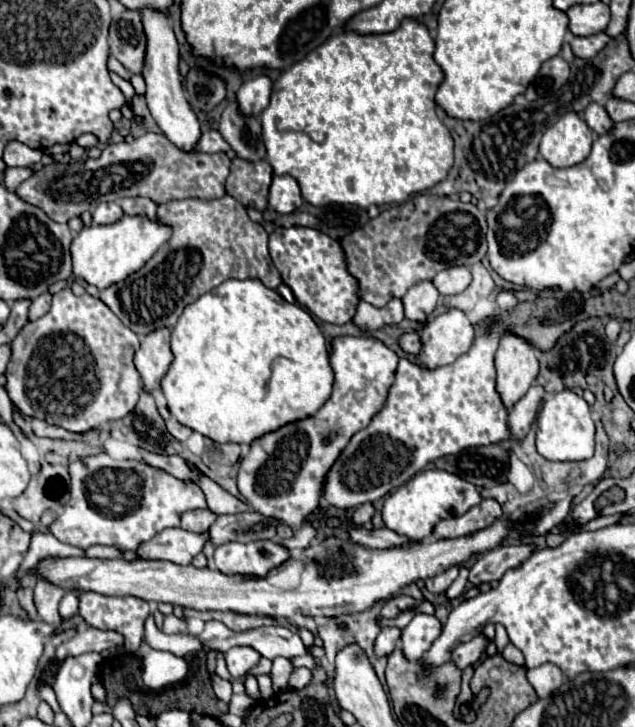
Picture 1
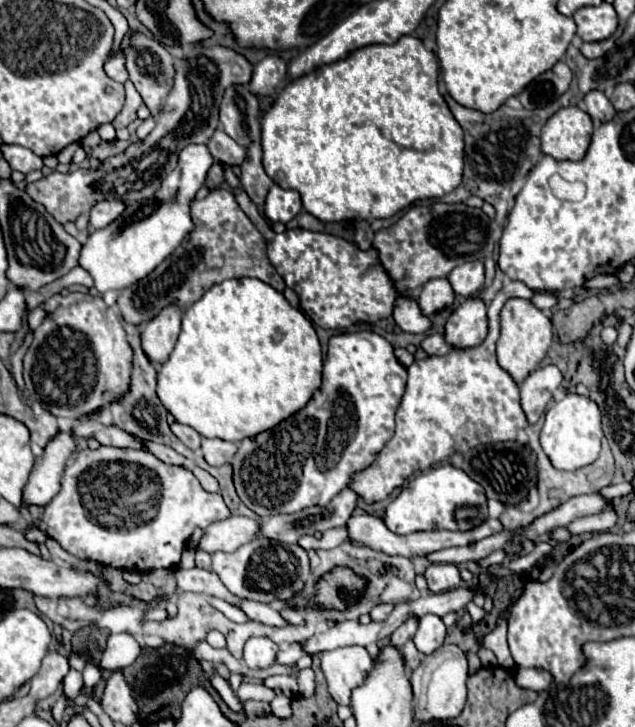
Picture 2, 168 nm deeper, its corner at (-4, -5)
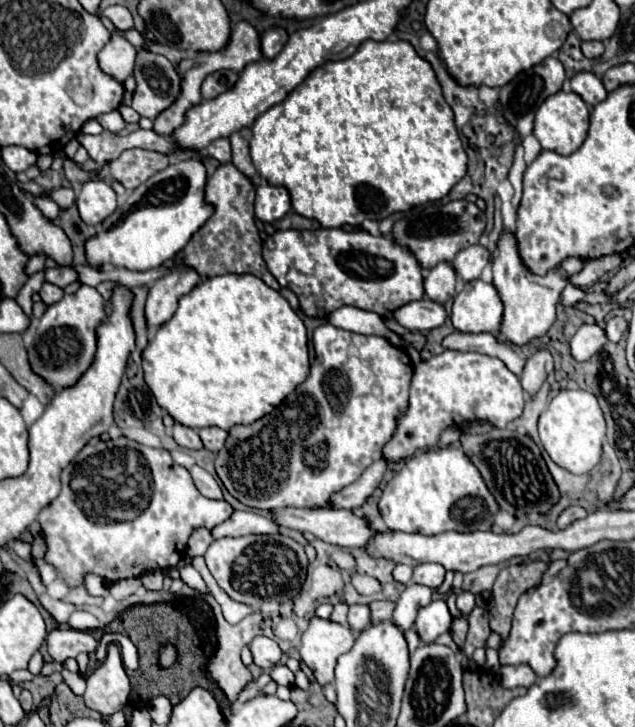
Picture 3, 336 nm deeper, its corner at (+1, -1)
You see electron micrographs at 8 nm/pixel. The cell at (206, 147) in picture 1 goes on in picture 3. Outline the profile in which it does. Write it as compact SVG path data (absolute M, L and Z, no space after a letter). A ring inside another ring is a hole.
M217 138L213 140L213 144L209 144L209 148L205 148L205 152L219 160L221 164L225 162L231 162L231 144L229 144L229 138Z

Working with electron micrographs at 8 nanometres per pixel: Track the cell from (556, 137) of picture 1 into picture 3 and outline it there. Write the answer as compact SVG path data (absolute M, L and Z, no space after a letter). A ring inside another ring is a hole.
M557 92L549 96L537 110L533 134L541 142L543 150L553 150L557 154L573 154L585 140L589 128L589 108L575 92Z

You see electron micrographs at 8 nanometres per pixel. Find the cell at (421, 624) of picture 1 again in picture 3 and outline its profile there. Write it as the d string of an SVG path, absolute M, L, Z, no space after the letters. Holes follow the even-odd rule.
M433 600L425 608L419 610L415 626L417 634L423 642L435 642L443 632L449 632L453 616L445 604L445 600Z

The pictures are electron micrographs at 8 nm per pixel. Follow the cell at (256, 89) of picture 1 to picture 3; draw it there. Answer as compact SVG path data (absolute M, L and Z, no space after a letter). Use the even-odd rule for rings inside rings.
M281 28L269 30L261 38L261 54L263 54L263 58L273 60L281 52L281 48L285 46L285 42L287 42L287 32L285 30L281 30Z

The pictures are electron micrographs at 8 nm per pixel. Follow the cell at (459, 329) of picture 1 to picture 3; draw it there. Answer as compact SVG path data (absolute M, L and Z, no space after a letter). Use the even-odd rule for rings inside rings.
M471 280L453 300L451 322L453 328L459 332L493 334L501 324L501 314L503 314L503 304L493 284Z

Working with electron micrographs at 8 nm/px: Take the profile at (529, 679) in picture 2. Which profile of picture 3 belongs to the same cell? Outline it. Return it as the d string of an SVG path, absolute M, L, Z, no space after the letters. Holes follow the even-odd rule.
M519 664L519 666L501 666L499 670L501 676L501 684L505 688L519 688L519 686L533 686L537 680L537 674L533 672L533 668L529 668L527 664Z

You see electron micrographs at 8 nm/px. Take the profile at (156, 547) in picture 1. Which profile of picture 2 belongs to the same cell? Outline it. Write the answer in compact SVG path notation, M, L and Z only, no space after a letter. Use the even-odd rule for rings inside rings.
M230 516L226 520L210 524L210 528L204 530L204 536L200 540L202 550L214 554L218 550L222 552L234 552L238 546L254 540L260 536L260 522L246 518L246 516Z

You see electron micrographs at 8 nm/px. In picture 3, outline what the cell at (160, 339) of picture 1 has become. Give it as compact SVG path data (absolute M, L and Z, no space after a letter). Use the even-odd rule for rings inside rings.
M191 268L173 270L163 278L159 278L147 296L147 306L145 306L147 326L159 328L161 324L165 324L165 320L171 320L181 296L189 294L199 282L201 282L199 274Z

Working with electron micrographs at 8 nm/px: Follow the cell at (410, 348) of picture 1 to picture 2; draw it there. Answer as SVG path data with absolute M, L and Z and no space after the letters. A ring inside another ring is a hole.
M428 334L424 338L424 342L422 342L422 350L426 354L434 356L434 354L448 354L448 352L452 352L452 346L444 340L442 334Z

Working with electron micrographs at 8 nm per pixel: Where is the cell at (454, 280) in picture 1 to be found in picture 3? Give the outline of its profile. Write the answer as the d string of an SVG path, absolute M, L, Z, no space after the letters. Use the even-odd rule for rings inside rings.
M475 244L475 246L461 250L451 264L463 282L477 280L481 270L489 264L489 252L481 244Z

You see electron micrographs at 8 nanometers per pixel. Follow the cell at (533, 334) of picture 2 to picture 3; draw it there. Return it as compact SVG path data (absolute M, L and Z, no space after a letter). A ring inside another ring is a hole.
M509 232L499 240L499 256L493 260L493 286L505 306L503 320L497 332L497 340L505 340L513 346L523 346L533 338L541 338L555 322L555 306L559 302L559 294L567 284L567 278L561 276L559 270L549 270L545 276L531 274L519 260L515 236Z

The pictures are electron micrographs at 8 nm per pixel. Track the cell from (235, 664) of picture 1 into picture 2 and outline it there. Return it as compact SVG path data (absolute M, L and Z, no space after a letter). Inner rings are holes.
M250 638L244 646L244 662L252 670L264 670L276 662L278 646L268 638Z

